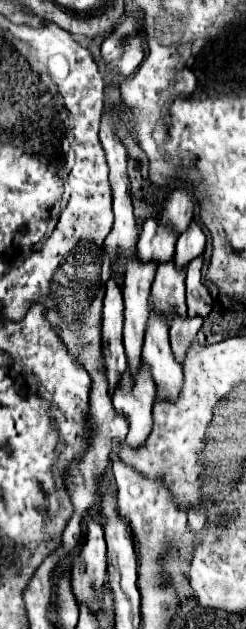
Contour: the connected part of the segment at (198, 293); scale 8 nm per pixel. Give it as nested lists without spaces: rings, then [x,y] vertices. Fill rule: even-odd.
[[[204,254],[190,260],[190,264],[186,266],[186,270],[188,270],[186,304],[188,304],[190,316],[202,316],[204,318],[212,310],[212,296],[202,282],[202,264],[204,264]]]

